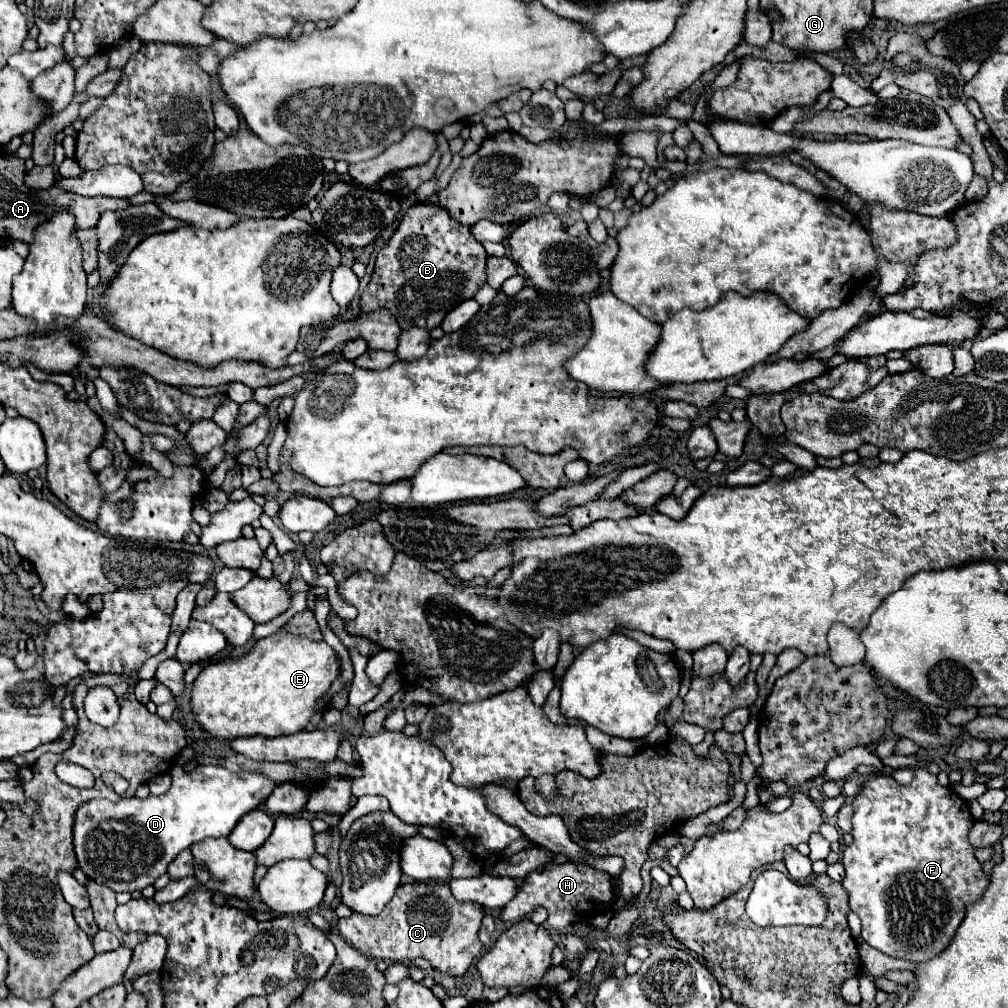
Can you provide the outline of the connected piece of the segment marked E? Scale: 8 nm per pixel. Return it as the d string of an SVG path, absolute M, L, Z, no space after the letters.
M278 631L270 637L260 639L254 649L232 661L222 661L216 665L206 665L202 673L196 677L192 687L192 713L196 717L196 723L208 733L204 739L236 739L236 737L280 737L280 735L292 735L296 731L302 731L312 715L316 713L316 701L322 699L322 695L330 689L332 681L338 675L338 661L332 647L328 647L324 641L316 643L308 637L294 637L284 631Z

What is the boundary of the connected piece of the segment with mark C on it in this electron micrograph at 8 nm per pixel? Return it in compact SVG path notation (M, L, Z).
M404 883L396 889L394 899L380 915L370 917L352 913L348 919L338 921L338 933L366 957L392 963L422 957L430 961L436 971L450 977L462 977L482 953L482 943L478 939L482 917L484 907L476 903L458 903L446 883Z

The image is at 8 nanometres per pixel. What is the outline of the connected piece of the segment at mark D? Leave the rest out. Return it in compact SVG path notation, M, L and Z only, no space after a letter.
M174 765L172 771L172 787L168 793L154 797L148 795L146 799L138 797L122 797L120 801L112 803L108 799L94 799L84 803L76 811L76 825L74 825L74 851L78 857L80 869L94 879L96 883L104 883L106 887L120 891L142 891L144 887L152 885L160 875L166 873L168 863L190 845L204 841L206 837L228 837L234 825L240 821L242 815L256 809L276 787L270 779L262 773L248 773L238 771L232 773L224 767L214 765L198 765L194 771L184 773L182 767Z

